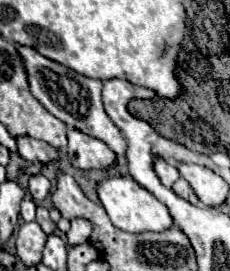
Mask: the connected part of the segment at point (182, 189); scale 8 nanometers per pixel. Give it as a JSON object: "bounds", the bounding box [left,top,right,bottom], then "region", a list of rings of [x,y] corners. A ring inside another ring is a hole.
{"bounds":[172,177,202,207],"region":[[[180,177],[180,179],[178,179],[174,185],[172,185],[172,189],[174,189],[174,191],[176,191],[176,193],[182,197],[182,199],[190,201],[192,205],[198,205],[198,207],[202,205],[202,203],[200,203],[200,199],[196,197],[196,193],[192,191],[192,187],[188,185],[188,181],[186,181],[184,177]]]}

